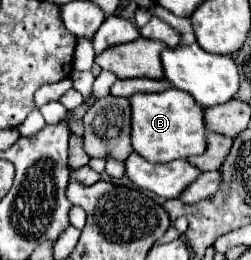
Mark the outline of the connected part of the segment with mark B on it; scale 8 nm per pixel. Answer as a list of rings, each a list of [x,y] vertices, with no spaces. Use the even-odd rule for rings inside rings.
[[[167,89],[161,93],[135,93],[131,101],[131,141],[133,149],[153,161],[165,163],[173,159],[187,159],[205,151],[205,127],[203,107],[195,103],[189,93],[179,89]]]

